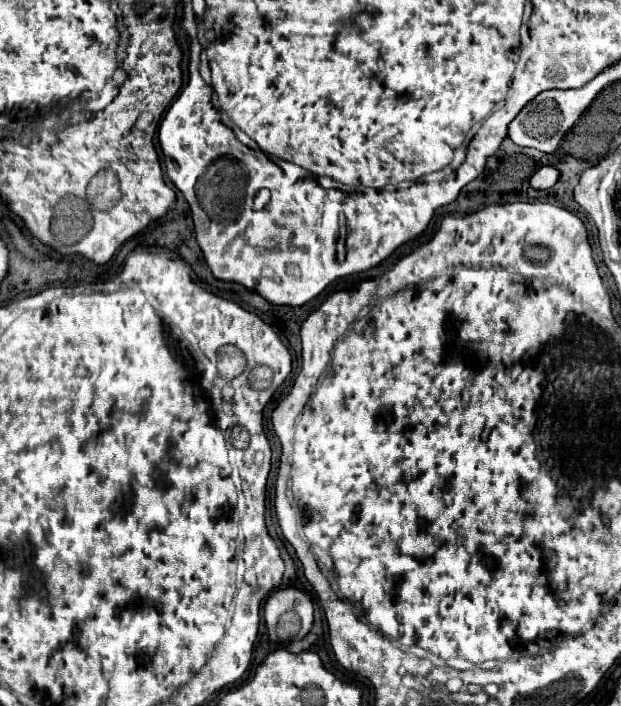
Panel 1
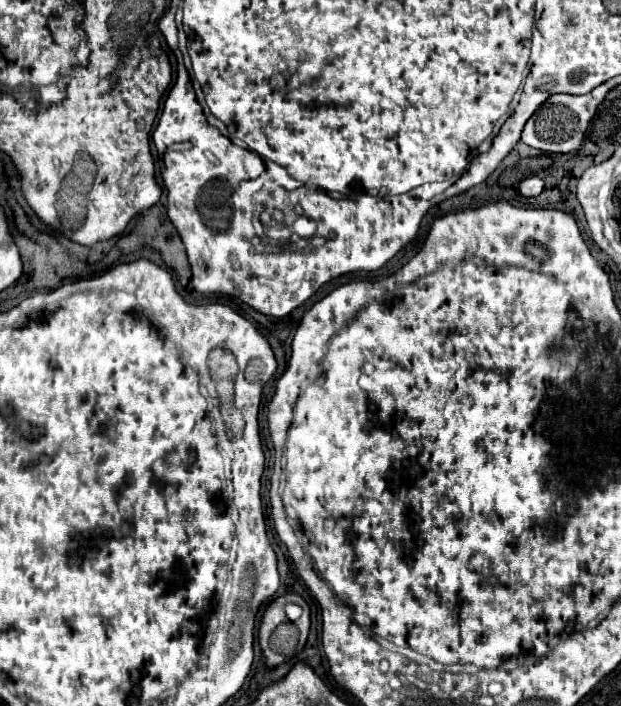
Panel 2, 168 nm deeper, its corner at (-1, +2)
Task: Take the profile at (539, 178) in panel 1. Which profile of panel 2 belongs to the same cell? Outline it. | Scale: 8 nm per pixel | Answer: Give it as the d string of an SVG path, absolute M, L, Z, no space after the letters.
M526 177L518 185L518 191L522 197L536 197L542 193L542 189L544 189L544 181L540 177Z

